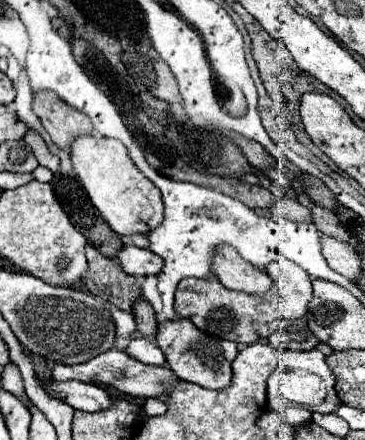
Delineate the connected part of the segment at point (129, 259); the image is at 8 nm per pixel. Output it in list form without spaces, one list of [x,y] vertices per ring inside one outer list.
[[[126,245],[120,253],[120,267],[128,273],[128,275],[158,275],[164,267],[164,259],[158,257],[156,253],[152,253],[150,249],[140,249],[134,245]]]

